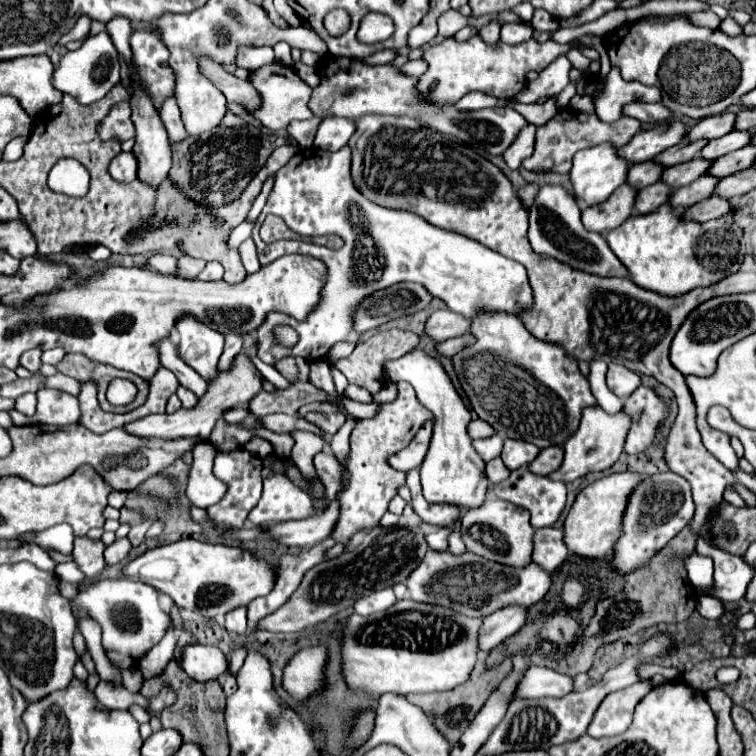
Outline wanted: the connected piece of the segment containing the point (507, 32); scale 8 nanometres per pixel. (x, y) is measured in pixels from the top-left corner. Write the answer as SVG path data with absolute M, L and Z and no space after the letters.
M523 20L503 24L503 30L501 30L501 40L505 44L519 44L523 40L529 40L531 36L533 36L533 28Z

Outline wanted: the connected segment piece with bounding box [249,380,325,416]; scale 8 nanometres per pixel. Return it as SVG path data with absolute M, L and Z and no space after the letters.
M293 380L287 388L277 388L275 392L259 392L251 402L249 410L255 416L267 416L275 412L283 412L289 416L297 416L297 408L309 402L325 400L325 394L319 392L309 382Z

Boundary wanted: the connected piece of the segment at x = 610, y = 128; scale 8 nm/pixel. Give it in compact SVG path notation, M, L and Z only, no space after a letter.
M571 106L561 108L547 124L537 128L537 144L535 144L535 152L523 160L523 168L525 170L533 170L533 172L559 172L559 174L569 174L569 168L573 166L573 156L579 150L585 148L593 148L597 144L603 142L611 142L613 146L623 146L627 144L637 132L641 130L641 122L629 116L621 116L619 120L607 124L603 120L599 120L599 116L593 114L583 114L583 112L575 112L571 110Z

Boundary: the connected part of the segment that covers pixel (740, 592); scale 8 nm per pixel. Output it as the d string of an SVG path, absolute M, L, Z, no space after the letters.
M702 537L697 540L695 551L703 556L711 556L715 562L713 596L723 602L739 602L745 596L745 588L753 576L753 566L745 564L743 556L714 548Z

